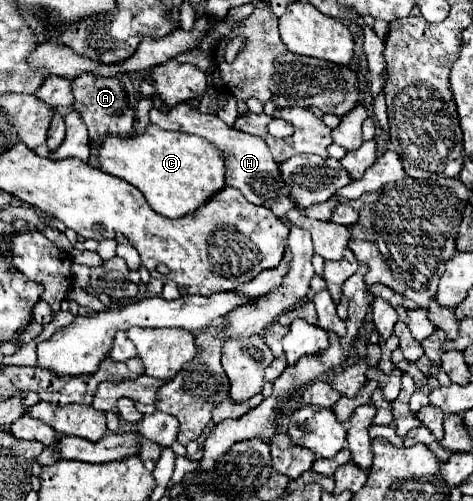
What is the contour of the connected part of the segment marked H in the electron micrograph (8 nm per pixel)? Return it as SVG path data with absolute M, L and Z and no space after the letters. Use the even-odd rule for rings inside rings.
M185 102L173 106L169 114L163 114L157 108L151 108L149 116L151 116L151 124L155 124L159 128L171 128L171 130L197 134L197 136L209 140L211 144L215 144L219 150L223 150L225 152L225 166L227 166L227 174L225 174L227 186L241 190L241 194L249 202L269 208L279 220L283 220L283 224L287 224L287 212L291 208L297 208L297 204L293 204L293 198L289 196L289 190L285 188L285 182L281 180L279 162L273 160L269 146L259 136L251 136L251 134L245 134L241 130L235 130L235 128L227 126L219 116L203 114Z

